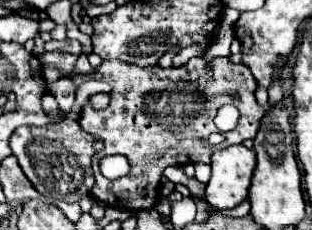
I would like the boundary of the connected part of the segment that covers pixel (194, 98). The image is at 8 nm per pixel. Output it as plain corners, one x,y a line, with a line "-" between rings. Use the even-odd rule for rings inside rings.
45,53
41,59
43,67
55,67
63,73
63,77
71,79
75,87
85,81
105,81
113,87
109,93
111,101
105,109
93,109
87,101
83,111
79,113
77,123
89,135
101,139
103,149
93,155
93,173
95,187
89,191
91,199
97,203
127,209
127,211
149,211
157,205
161,175
169,165
187,165
187,163
209,163
211,145
209,135
215,131
213,117
219,107
235,105
241,111
241,121
235,131
225,133
223,147
233,143
243,143
255,137
259,129
259,119
263,117
263,107
255,99
257,81
251,75
251,69
243,63
233,63
231,57
213,57
207,61
207,89
199,83
197,67
181,65
181,67
135,67
123,61
103,61
93,73
77,75
73,73
75,55
69,53
-
161,85
169,85
169,91
163,91
-
171,95
179,97
179,103
171,101
-
189,99
189,101
187,101
-
121,153
129,159
131,171
127,177
109,181
99,171
99,159
105,155

